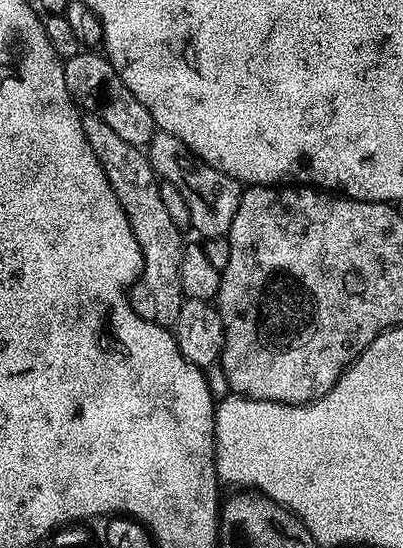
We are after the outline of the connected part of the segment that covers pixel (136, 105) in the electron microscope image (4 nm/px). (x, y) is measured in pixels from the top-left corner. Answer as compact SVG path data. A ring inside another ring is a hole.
M80 52L63 62L65 84L80 111L97 116L121 136L121 140L129 140L129 144L146 148L151 144L151 138L157 129L153 116L149 116L149 108L125 88L121 76L113 68L111 61L99 52Z

